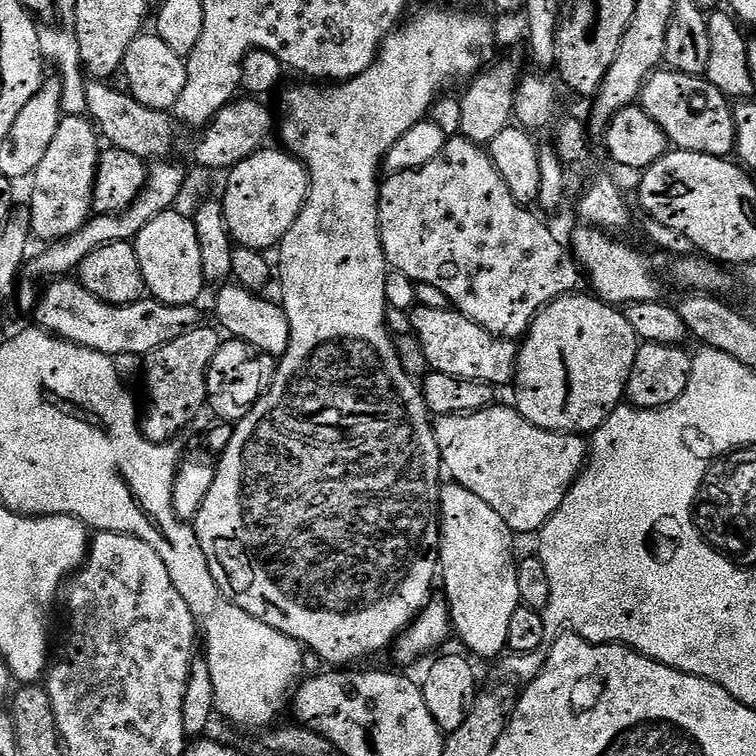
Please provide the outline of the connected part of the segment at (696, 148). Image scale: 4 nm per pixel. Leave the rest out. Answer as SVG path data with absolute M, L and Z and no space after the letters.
M657 70L640 91L639 107L643 108L666 134L669 145L681 152L707 156L731 157L736 150L736 127L732 121L733 105L727 96L704 76L687 76L671 70Z

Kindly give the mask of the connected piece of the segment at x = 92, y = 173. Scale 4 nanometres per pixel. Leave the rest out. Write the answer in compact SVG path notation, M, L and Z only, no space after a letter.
M64 116L50 146L31 177L32 201L26 204L32 214L32 235L37 241L55 242L77 232L93 215L92 195L102 151L97 129L85 117Z

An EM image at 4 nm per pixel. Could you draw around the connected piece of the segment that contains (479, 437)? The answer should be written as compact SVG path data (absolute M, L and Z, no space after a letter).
M493 406L483 408L477 412L464 412L460 416L441 416L435 421L436 441L438 442L438 450L440 451L440 462L445 473L448 472L455 483L461 484L466 490L470 490L470 494L478 494L478 498L482 498L482 502L486 502L486 506L490 506L490 510L494 510L498 514L498 518L502 518L502 522L506 522L506 526L510 526L510 530L514 534L520 532L539 533L546 521L556 513L558 506L562 506L562 502L566 498L566 494L572 488L574 481L578 479L581 472L584 471L584 466L588 462L590 455L590 444L583 435L580 434L565 434L563 432L548 432L544 428L534 426L521 412L517 412L515 407L499 408Z

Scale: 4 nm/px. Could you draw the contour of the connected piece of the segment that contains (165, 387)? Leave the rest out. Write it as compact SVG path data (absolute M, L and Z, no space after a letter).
M201 326L182 334L182 338L174 338L174 342L166 342L158 350L154 350L143 361L144 388L148 391L148 401L143 401L142 415L140 416L140 432L155 444L167 444L177 439L176 435L199 414L205 411L208 402L208 371L214 354L218 354L222 343L222 336L215 327Z

